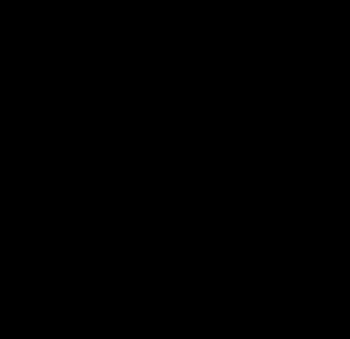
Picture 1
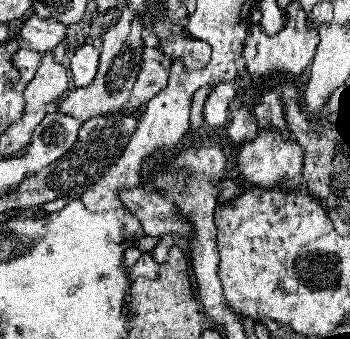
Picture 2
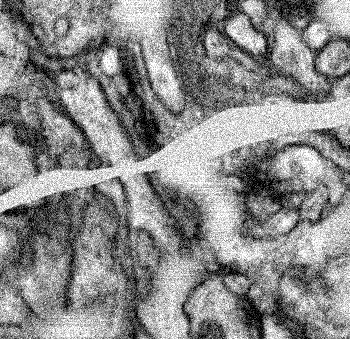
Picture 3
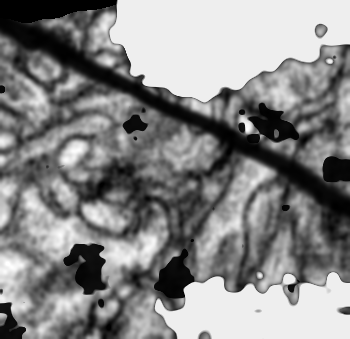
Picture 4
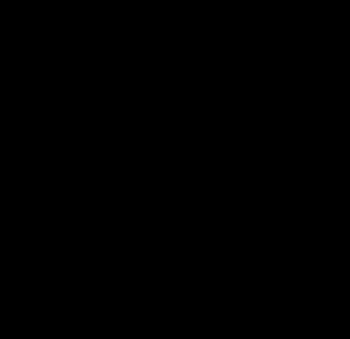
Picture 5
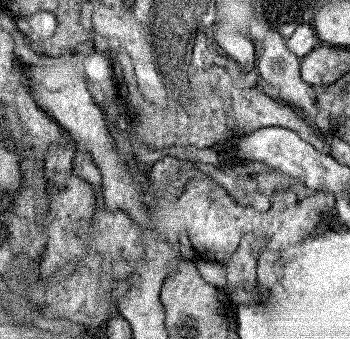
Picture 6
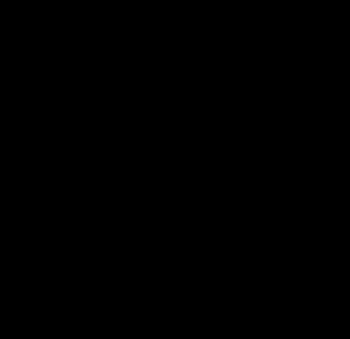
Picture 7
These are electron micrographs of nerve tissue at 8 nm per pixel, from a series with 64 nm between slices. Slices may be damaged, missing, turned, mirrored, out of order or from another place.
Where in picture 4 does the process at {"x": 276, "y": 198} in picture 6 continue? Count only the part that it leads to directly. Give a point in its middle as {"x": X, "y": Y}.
{"x": 64, "y": 192}

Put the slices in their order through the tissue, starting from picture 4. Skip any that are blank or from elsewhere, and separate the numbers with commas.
4, 3, 6, 2

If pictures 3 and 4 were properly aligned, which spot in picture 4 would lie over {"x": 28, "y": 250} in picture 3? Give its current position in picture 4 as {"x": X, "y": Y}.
{"x": 348, "y": 256}

